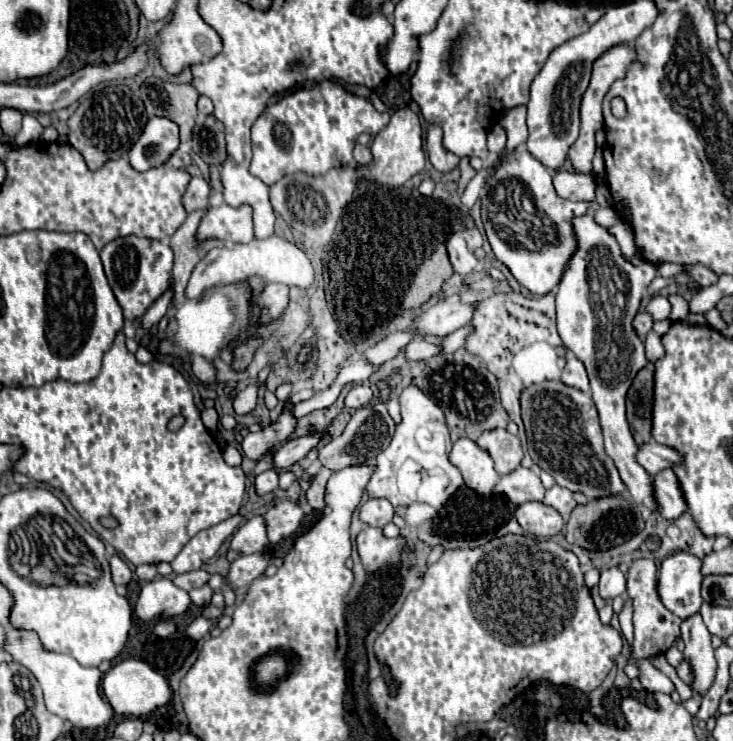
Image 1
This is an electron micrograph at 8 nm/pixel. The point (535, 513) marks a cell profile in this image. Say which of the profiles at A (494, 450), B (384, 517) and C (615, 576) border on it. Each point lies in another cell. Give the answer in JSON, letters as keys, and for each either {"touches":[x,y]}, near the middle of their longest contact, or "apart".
{"A":"apart","B":"apart","C":"apart"}

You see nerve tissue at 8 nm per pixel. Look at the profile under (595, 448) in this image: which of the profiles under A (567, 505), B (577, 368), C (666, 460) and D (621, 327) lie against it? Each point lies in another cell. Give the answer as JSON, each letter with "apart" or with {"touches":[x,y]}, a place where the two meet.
{"A":{"touches":[565,487]},"B":{"touches":[577,388]},"C":"apart","D":{"touches":[604,445]}}

